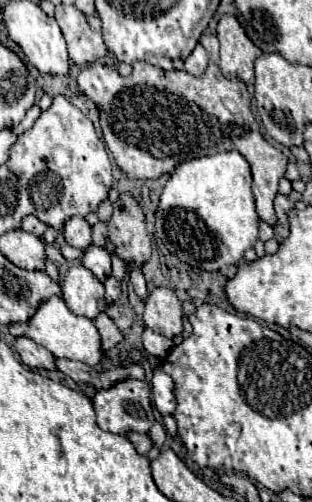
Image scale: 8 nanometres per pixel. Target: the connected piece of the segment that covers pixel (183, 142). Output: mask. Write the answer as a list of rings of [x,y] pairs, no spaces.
[[[203,35],[201,45],[209,53],[209,67],[201,77],[193,77],[187,71],[163,71],[153,67],[151,63],[139,61],[133,63],[133,73],[129,77],[119,75],[117,69],[105,67],[99,63],[89,65],[79,73],[79,87],[81,91],[93,99],[99,107],[101,115],[101,131],[105,137],[105,143],[109,151],[115,155],[117,165],[123,169],[123,173],[131,179],[157,179],[163,173],[175,171],[177,165],[183,161],[195,159],[195,157],[205,157],[205,155],[215,155],[219,151],[227,149],[237,149],[251,165],[253,173],[253,193],[255,193],[255,205],[261,221],[269,223],[275,227],[277,215],[273,211],[273,199],[277,195],[277,183],[285,175],[288,159],[282,155],[278,147],[273,147],[267,143],[259,131],[259,125],[251,113],[249,105],[249,93],[243,81],[235,79],[229,81],[223,77],[219,71],[219,41],[213,35]]]

